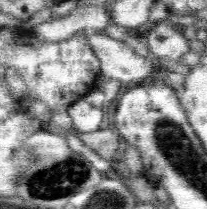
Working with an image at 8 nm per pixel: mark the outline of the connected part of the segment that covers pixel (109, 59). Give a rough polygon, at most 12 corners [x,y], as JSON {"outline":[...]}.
{"outline":[[86,31],[101,75],[142,84],[161,75],[149,58],[102,31]]}

